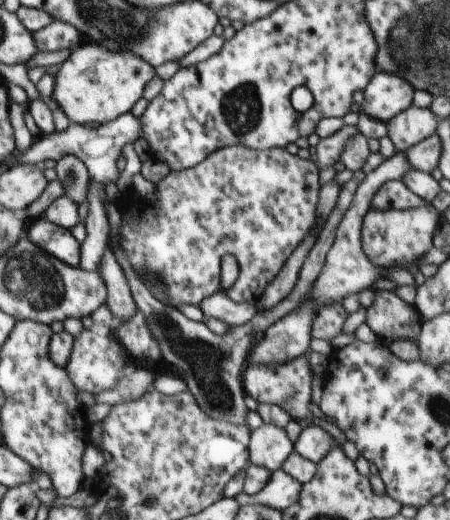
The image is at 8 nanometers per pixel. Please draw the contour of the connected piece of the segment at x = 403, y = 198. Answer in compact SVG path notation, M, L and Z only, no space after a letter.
M402 180L387 181L378 190L371 203L371 208L379 210L397 209L407 210L427 204L418 194L408 189Z

